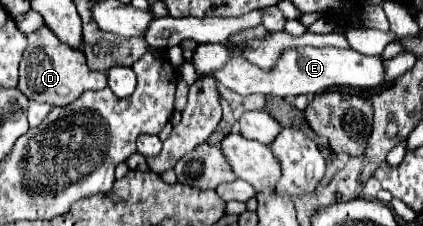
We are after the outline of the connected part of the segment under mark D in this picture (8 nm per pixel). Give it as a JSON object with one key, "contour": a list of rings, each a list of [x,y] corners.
{"contour":[[[42,26],[40,30],[28,34],[28,48],[20,64],[20,84],[18,84],[20,92],[28,100],[66,106],[72,104],[82,92],[102,90],[106,84],[108,84],[106,74],[90,70],[86,66],[84,52],[78,48],[70,48],[68,44],[62,44],[48,26]]]}

